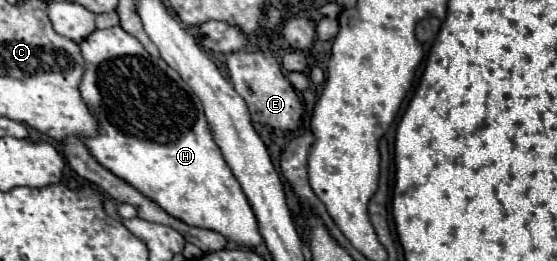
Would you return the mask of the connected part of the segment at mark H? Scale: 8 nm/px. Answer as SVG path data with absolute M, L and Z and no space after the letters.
M120 25L90 33L90 37L80 41L80 53L84 59L84 73L78 91L98 121L98 135L82 137L90 155L110 173L150 197L172 217L194 227L212 229L238 245L260 245L262 235L258 233L252 207L212 137L200 99L186 81L182 81L182 77L168 67L164 59L150 57L140 41L128 35Z

